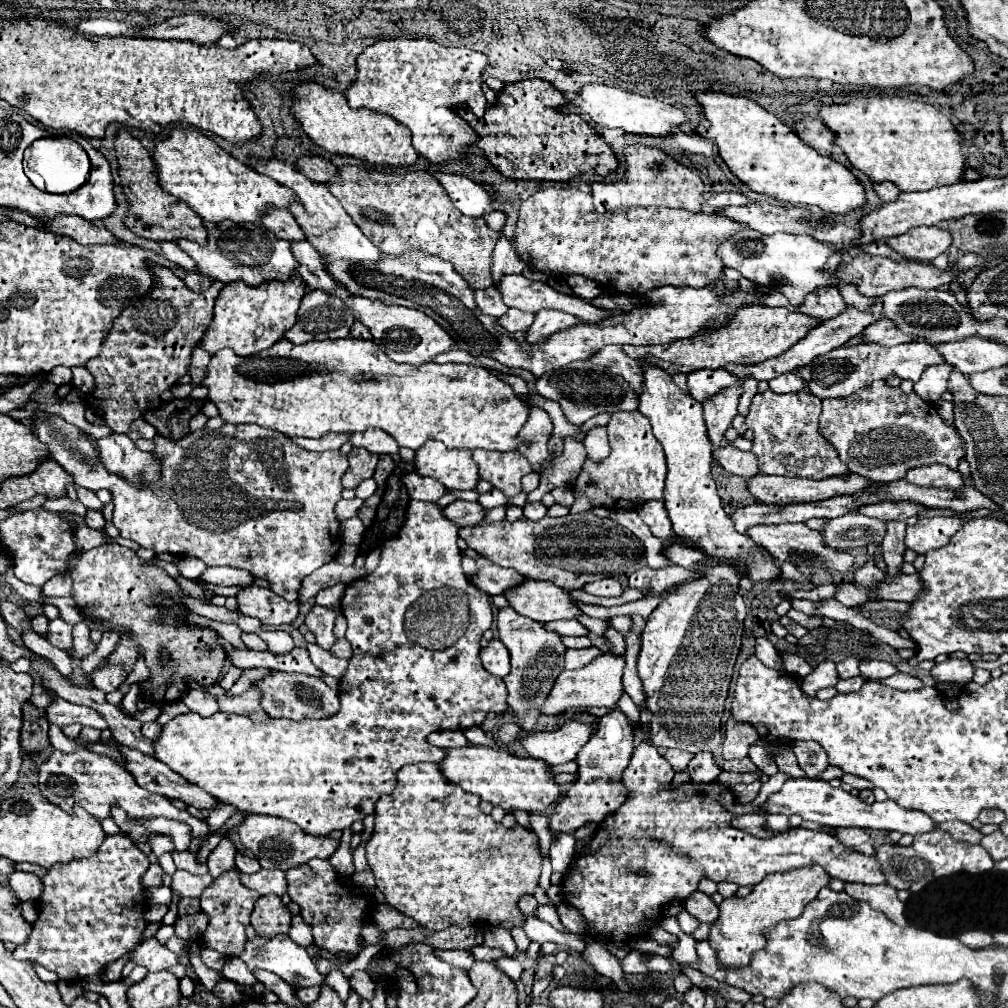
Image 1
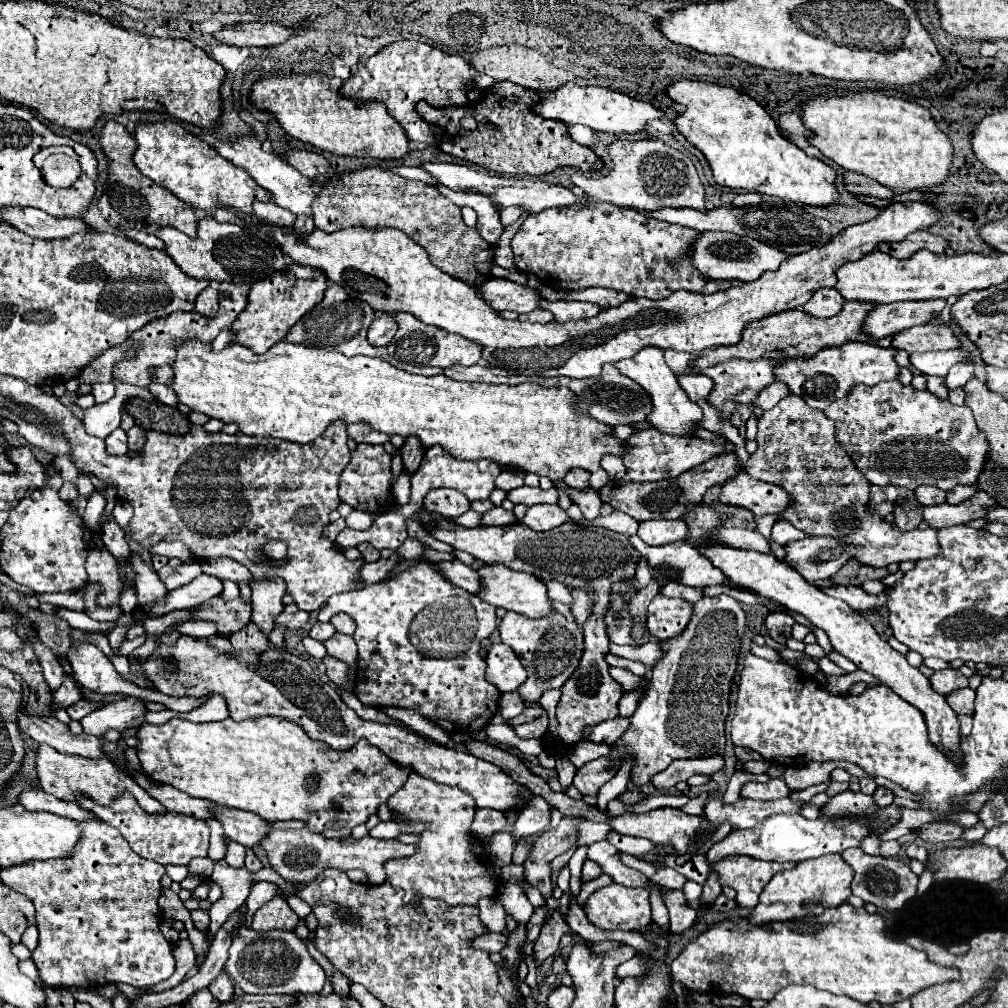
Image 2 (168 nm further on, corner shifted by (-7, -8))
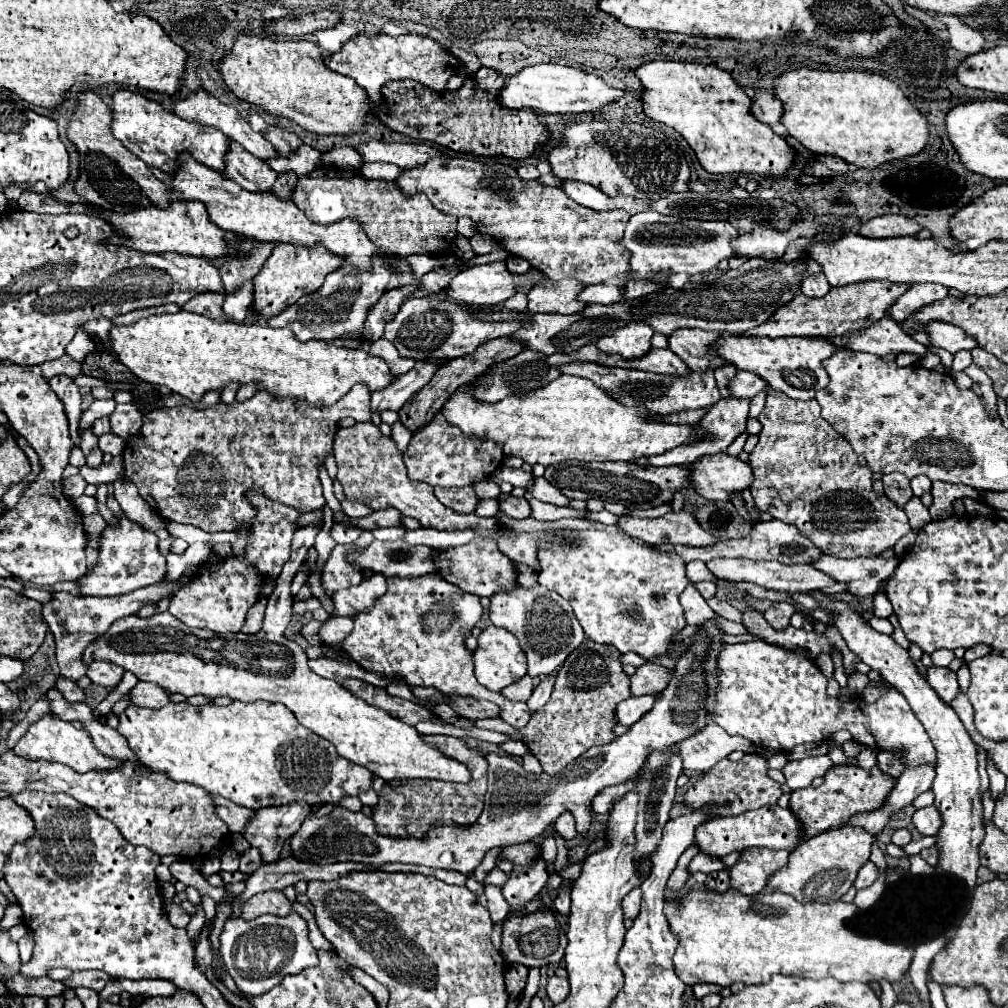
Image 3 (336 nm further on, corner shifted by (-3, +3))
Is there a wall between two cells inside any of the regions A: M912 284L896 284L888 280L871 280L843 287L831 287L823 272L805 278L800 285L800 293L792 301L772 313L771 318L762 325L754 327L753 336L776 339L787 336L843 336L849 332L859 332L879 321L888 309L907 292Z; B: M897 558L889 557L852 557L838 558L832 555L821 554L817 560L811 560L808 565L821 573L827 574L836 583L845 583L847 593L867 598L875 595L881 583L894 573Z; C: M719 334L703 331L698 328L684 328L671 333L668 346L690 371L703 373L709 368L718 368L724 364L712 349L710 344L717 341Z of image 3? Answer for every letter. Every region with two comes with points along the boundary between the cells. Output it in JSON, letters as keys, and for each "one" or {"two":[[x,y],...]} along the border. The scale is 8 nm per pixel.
{"A":{"two":[[831,287],[825,294],[817,297],[806,296],[800,292]]},"B":"one","C":"one"}

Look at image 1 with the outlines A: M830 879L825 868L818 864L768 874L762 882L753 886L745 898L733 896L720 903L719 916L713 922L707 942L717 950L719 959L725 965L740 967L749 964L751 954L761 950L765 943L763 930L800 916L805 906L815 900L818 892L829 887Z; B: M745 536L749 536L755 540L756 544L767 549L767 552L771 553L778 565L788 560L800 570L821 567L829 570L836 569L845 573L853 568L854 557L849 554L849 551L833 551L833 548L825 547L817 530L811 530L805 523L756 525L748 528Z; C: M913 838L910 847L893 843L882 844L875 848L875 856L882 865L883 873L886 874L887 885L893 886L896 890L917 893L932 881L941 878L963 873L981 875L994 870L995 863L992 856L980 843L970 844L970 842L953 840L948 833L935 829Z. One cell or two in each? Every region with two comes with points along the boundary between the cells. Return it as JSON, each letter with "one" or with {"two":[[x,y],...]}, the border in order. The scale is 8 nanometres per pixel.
{"A":"one","B":"one","C":"one"}

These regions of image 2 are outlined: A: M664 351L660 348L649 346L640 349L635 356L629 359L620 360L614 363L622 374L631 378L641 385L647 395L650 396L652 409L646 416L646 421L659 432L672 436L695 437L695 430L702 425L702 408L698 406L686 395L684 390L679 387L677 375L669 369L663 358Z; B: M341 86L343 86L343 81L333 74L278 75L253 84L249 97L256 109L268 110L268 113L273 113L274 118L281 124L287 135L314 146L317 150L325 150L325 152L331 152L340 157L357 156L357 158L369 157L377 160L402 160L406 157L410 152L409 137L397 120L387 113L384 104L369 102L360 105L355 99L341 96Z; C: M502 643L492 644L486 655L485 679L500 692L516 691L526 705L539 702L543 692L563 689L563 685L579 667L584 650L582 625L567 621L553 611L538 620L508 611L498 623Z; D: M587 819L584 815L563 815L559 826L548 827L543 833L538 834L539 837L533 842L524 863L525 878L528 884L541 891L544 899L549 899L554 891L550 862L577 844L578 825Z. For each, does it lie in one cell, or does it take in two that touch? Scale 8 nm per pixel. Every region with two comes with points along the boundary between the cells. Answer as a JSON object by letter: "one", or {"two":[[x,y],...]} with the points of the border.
{"A":"one","B":"one","C":{"two":[[502,643],[505,643],[512,650],[527,674],[516,688],[516,691]]},"D":"one"}

